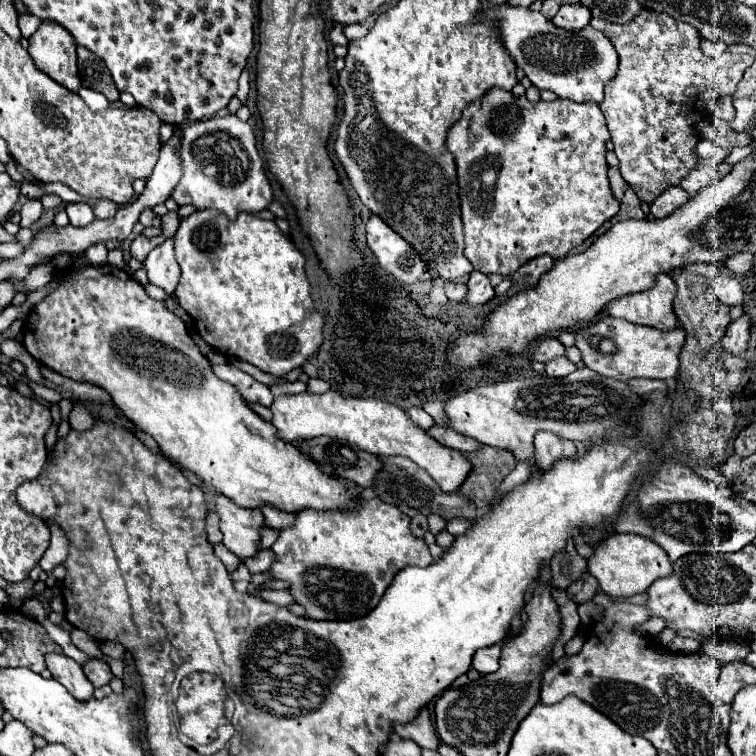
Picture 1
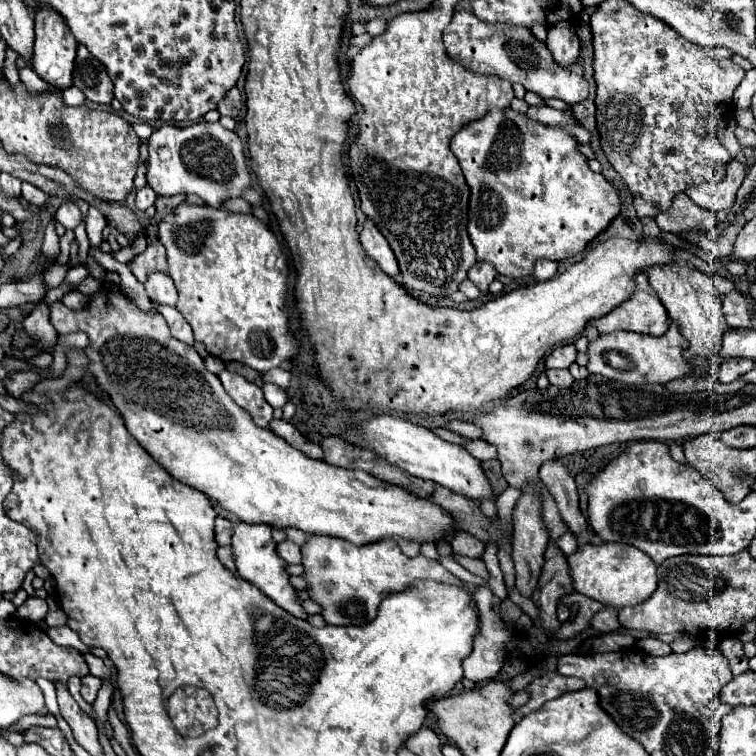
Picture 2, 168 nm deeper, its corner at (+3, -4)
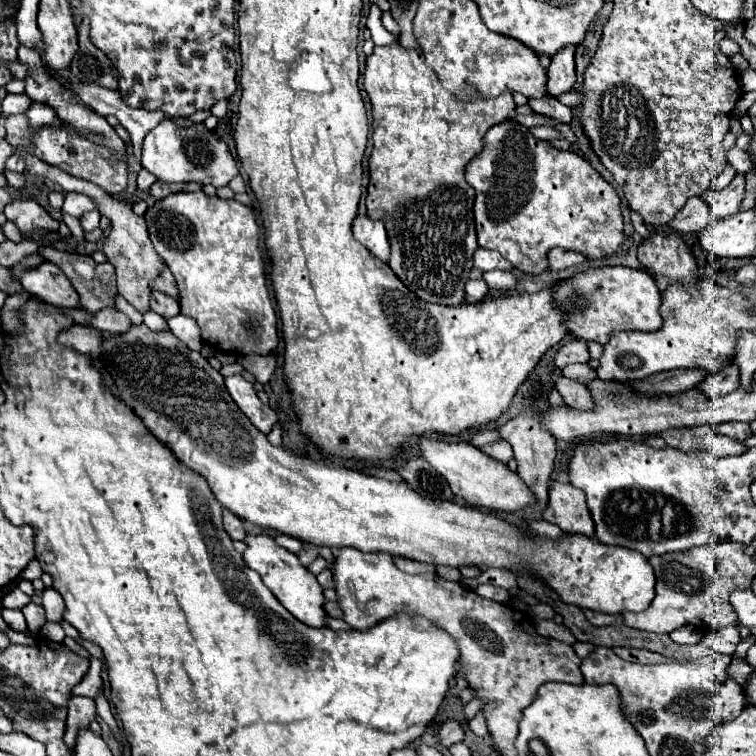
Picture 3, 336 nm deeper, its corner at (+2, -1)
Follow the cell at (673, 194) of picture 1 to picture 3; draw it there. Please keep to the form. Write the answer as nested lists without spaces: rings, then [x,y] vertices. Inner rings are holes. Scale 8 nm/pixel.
[[[688,198],[686,204],[678,210],[678,214],[668,222],[668,228],[678,234],[702,232],[710,224],[706,202],[702,198]]]

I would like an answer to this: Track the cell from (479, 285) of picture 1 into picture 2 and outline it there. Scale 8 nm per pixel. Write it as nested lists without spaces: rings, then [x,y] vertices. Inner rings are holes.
[[[477,261],[471,269],[469,269],[469,279],[483,291],[487,293],[489,283],[497,277],[497,269],[493,269],[493,265],[489,265],[487,261]]]

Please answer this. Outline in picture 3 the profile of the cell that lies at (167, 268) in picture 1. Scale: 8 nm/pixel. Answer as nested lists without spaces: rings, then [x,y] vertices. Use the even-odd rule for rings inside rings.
[[[152,290],[150,294],[150,308],[154,312],[158,312],[160,316],[164,318],[170,318],[170,316],[176,316],[180,312],[180,306],[174,298],[170,298],[168,294],[164,292],[158,292],[158,290]]]

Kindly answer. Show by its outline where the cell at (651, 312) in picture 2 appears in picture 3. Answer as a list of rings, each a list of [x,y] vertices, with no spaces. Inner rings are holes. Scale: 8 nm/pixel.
[[[602,266],[588,268],[568,280],[564,280],[556,292],[556,302],[566,310],[566,328],[580,340],[608,342],[610,332],[616,330],[642,330],[654,332],[662,328],[660,316],[662,294],[656,280],[646,270],[634,270],[626,266]]]

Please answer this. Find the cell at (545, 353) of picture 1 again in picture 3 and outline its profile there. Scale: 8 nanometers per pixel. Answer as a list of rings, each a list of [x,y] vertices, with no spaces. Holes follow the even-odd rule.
[[[570,340],[570,342],[566,342],[558,350],[558,354],[554,358],[554,364],[562,370],[564,366],[574,364],[574,362],[588,362],[588,358],[590,358],[590,354],[588,354],[586,342],[582,342],[582,340]]]

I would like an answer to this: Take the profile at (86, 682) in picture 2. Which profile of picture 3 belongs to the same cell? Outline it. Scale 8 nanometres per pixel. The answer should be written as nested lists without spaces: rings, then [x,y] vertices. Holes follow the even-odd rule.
[[[72,696],[68,702],[68,720],[66,720],[66,734],[64,742],[68,748],[74,748],[76,734],[80,728],[86,728],[90,720],[96,718],[96,702],[94,698],[86,696]]]

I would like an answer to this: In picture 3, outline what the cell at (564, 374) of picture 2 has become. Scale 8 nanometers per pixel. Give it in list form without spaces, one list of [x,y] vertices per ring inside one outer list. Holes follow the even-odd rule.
[[[560,376],[554,382],[554,388],[560,392],[560,396],[564,398],[564,402],[568,406],[576,406],[578,410],[582,410],[582,408],[586,410],[586,406],[590,406],[590,392],[580,382],[566,378],[566,376]]]

